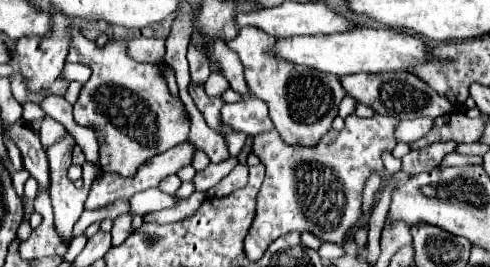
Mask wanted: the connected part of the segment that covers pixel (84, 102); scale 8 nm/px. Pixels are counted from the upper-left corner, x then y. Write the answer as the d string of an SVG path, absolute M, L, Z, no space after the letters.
M73 31L73 45L69 49L67 61L89 65L93 71L91 79L83 85L83 91L75 103L73 115L79 125L95 127L105 135L105 147L99 149L99 159L101 159L103 171L119 173L123 177L133 177L137 167L141 165L141 159L149 159L157 153L163 153L173 145L191 143L189 141L189 115L185 111L183 101L169 93L167 83L159 75L157 65L137 63L129 57L125 39L115 39L115 41L109 41L105 47L97 47L93 41L85 39L81 35L81 31Z

